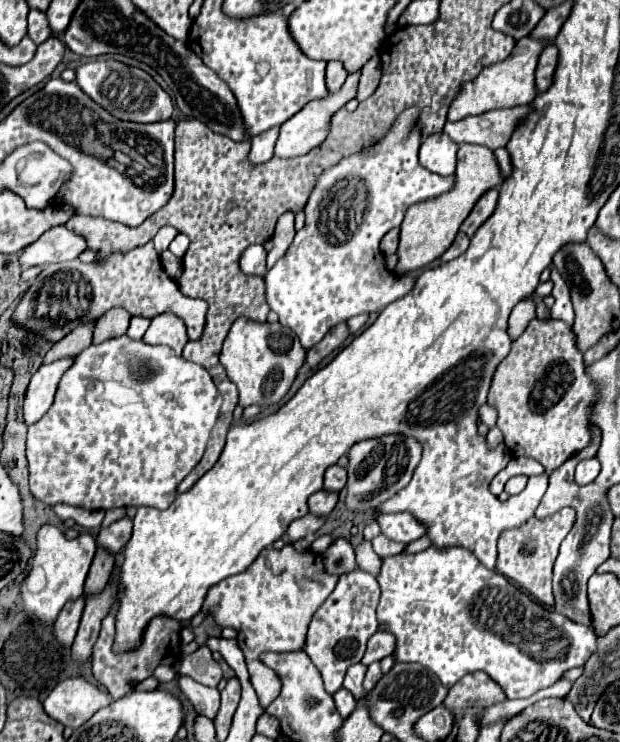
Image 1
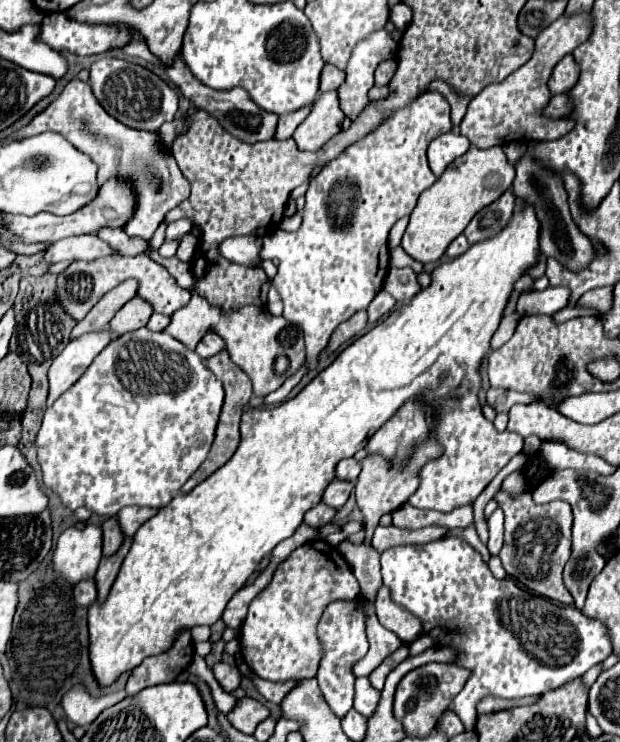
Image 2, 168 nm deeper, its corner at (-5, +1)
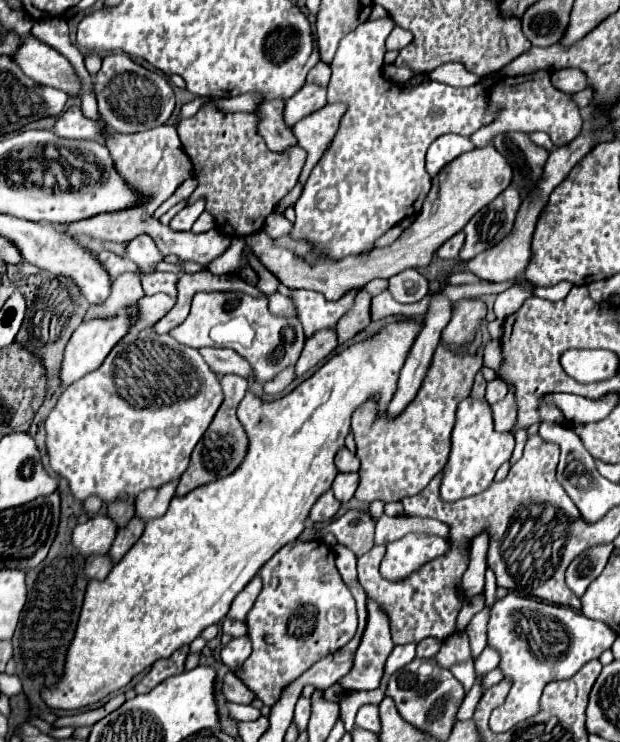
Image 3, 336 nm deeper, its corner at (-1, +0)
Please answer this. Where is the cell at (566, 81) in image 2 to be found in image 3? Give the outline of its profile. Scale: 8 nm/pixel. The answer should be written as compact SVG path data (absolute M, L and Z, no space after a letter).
M561 68L561 70L553 70L551 72L551 84L565 92L565 94L575 94L579 90L585 88L585 74L577 68Z

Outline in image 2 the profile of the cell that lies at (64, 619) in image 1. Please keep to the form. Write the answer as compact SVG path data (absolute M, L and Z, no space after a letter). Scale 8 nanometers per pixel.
M85 579L75 585L75 603L81 607L89 607L97 599L95 579Z

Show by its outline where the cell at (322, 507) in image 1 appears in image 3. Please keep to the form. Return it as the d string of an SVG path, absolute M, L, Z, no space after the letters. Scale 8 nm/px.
M337 474L331 490L339 502L349 502L353 498L353 492L357 490L357 474Z

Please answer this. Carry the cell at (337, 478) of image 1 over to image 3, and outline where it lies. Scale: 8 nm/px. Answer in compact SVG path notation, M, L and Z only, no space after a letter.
M347 448L341 450L337 456L335 456L335 466L339 468L339 472L357 472L359 470L359 460L357 456L353 456Z

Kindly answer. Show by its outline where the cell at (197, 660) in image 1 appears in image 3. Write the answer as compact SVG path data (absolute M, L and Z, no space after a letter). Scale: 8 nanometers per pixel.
M229 670L225 674L221 690L229 702L237 702L237 704L249 704L255 698L255 694L237 678L237 674L233 670Z

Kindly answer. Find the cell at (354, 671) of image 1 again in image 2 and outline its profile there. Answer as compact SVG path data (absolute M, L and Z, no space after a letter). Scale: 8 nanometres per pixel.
M367 677L355 679L355 709L357 709L363 717L373 715L373 711L377 709L379 697L381 697L381 693L371 687L371 683L369 683Z

